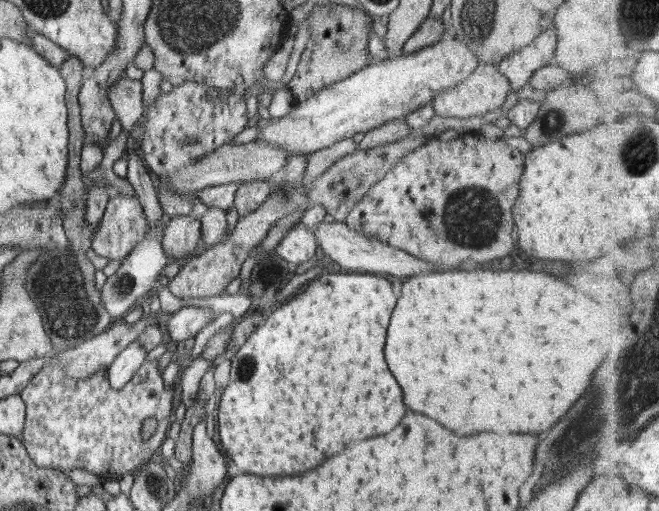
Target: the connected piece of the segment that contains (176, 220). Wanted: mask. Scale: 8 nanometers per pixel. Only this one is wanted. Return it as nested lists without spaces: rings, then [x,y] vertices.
[[[176,215],[164,225],[161,243],[170,259],[178,259],[201,250],[201,238],[201,219],[192,215]]]

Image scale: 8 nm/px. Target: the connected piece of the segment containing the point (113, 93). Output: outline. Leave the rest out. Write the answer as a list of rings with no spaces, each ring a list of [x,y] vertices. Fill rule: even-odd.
[[[122,76],[116,85],[109,87],[108,99],[125,130],[131,130],[146,113],[143,95],[141,80],[131,80],[127,76]]]

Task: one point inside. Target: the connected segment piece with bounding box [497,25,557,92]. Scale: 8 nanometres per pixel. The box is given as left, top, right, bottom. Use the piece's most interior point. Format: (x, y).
(518, 67)

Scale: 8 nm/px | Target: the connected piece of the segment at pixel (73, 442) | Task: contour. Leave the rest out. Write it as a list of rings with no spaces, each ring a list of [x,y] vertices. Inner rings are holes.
[[[158,358],[145,361],[134,377],[121,389],[110,386],[108,366],[84,379],[66,376],[60,364],[44,366],[19,394],[26,408],[23,442],[31,460],[36,466],[45,469],[60,469],[66,472],[81,468],[103,477],[104,480],[118,480],[127,472],[134,475],[144,463],[151,460],[152,454],[160,448],[160,445],[162,447],[162,442],[168,436],[170,424],[174,420],[179,391],[175,385],[171,389],[165,388],[158,366]],[[146,418],[156,418],[156,431],[144,441],[140,432],[142,422]]]

